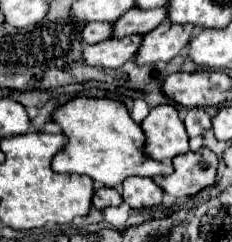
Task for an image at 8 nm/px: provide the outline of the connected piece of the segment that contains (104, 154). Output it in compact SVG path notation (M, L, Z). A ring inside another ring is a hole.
M74 98L54 112L54 122L62 126L68 144L52 160L52 170L62 174L86 174L94 182L116 188L130 176L172 174L172 162L158 162L144 154L144 132L130 118L126 106L108 98Z

